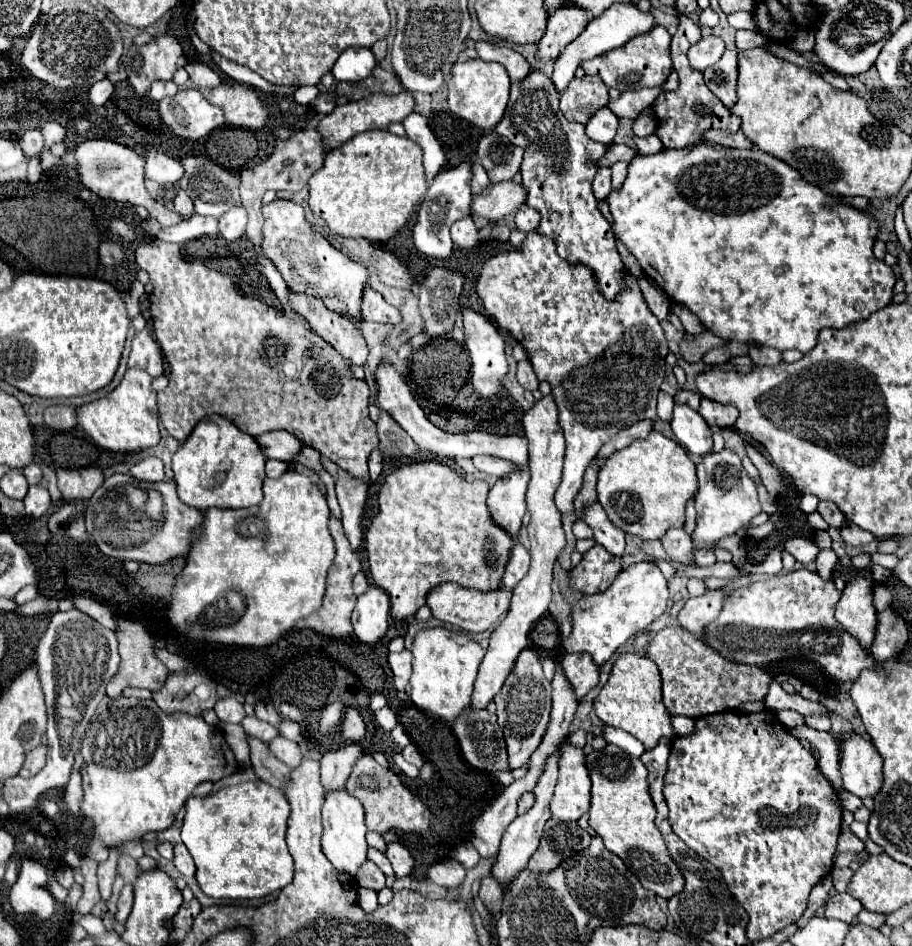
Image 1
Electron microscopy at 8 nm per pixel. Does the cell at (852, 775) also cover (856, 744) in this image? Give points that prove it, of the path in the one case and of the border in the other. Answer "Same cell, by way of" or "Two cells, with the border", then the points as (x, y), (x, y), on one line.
Same cell, by way of (851, 759)

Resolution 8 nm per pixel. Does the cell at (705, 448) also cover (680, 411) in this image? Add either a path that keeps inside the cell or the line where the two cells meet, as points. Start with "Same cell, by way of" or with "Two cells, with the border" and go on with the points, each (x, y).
Same cell, by way of (696, 444)

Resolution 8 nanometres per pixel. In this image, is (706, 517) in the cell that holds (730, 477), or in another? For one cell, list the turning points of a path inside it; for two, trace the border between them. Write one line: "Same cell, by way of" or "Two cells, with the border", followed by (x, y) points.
Same cell, by way of (735, 493)

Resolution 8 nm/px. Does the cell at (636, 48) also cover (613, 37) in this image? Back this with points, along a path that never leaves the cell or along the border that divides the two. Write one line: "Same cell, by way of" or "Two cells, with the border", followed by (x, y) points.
Two cells, with the border (580, 66), (583, 61), (598, 57), (611, 49), (621, 47), (621, 45), (626, 45), (633, 37), (650, 31), (654, 26)

